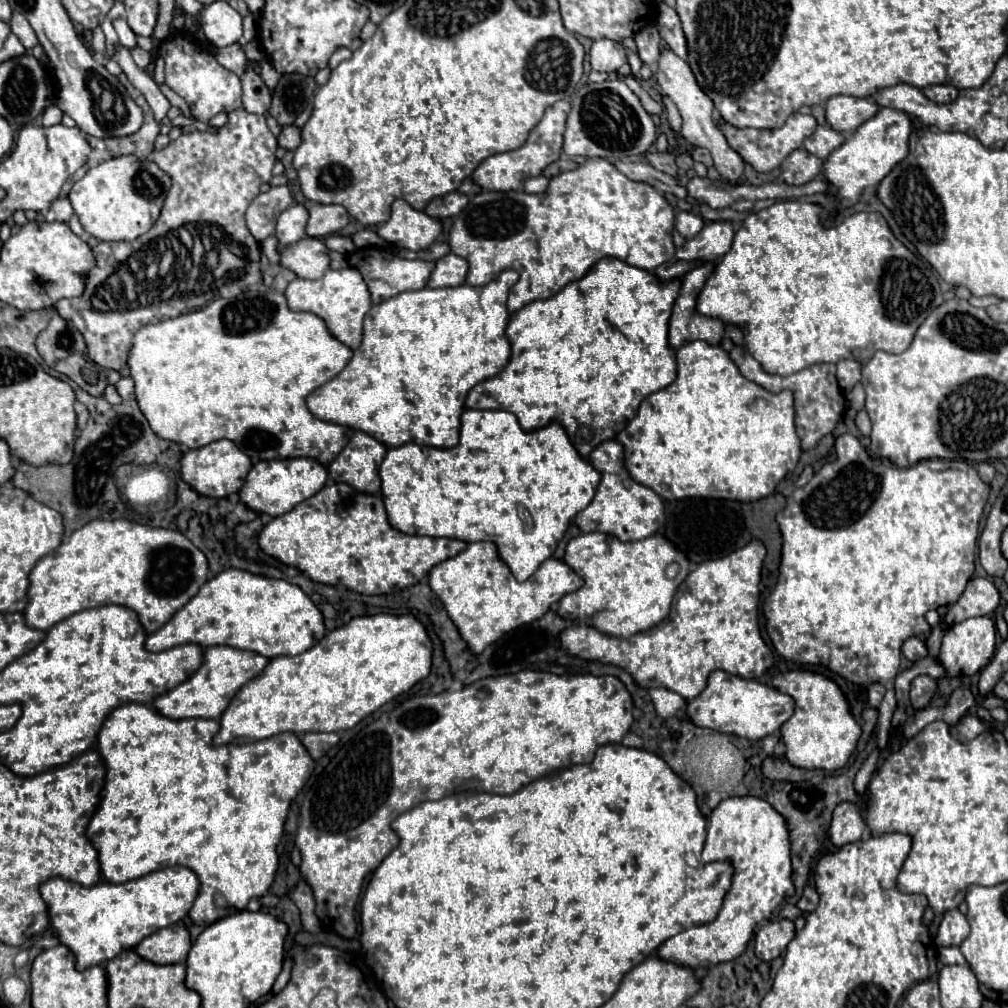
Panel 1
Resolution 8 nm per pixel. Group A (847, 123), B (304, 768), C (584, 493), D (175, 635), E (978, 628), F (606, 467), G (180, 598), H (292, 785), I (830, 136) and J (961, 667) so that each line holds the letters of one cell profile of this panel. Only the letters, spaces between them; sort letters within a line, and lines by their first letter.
A
B H
C
D
E J
F
G
I

